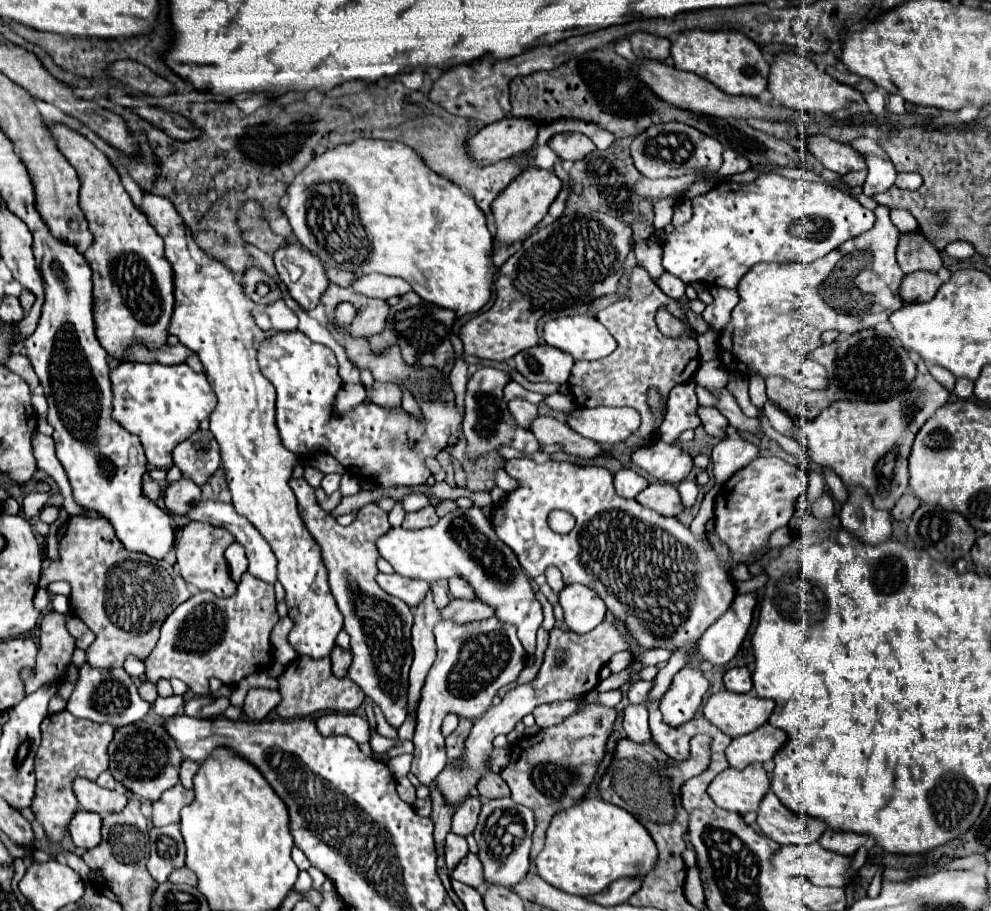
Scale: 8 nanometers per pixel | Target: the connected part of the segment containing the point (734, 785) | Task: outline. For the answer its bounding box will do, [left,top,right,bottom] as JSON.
[709,763,769,815]

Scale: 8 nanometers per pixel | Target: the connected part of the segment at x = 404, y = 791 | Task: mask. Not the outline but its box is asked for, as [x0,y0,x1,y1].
[397,777,417,805]

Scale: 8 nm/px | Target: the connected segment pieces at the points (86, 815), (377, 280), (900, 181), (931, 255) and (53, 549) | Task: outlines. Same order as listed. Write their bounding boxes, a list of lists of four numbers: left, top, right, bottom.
[[69,811,101,849],[351,273,409,299],[895,173,921,191],[897,233,943,275],[45,525,59,561]]

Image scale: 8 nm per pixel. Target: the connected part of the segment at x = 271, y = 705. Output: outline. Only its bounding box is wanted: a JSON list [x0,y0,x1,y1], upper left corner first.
[247,687,281,721]

